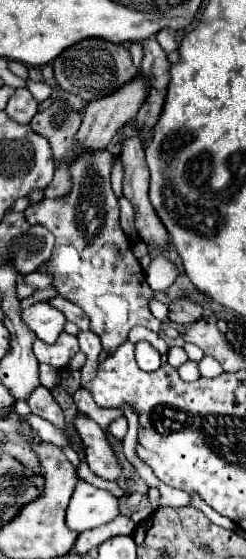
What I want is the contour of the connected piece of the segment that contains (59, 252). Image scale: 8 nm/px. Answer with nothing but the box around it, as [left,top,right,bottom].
[25,152,161,354]

